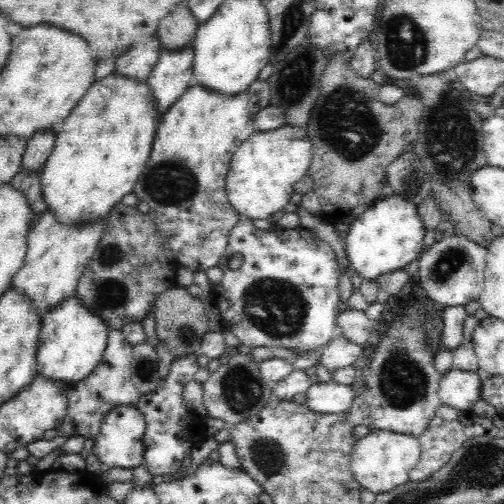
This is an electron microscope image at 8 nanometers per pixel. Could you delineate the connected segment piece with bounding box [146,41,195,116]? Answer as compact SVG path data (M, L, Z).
M193 41L180 49L161 52L157 64L146 79L152 87L161 116L194 81L194 60Z

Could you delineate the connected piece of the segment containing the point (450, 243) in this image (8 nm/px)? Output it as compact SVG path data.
M454 233L436 240L421 253L419 275L426 294L443 307L465 306L479 300L484 290L487 268L487 247L462 235Z

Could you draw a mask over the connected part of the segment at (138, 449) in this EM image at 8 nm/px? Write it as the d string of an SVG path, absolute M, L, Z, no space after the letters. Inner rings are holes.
M133 405L113 406L103 417L99 433L93 436L93 453L104 467L133 469L142 464L144 445L141 438L145 429L143 414Z

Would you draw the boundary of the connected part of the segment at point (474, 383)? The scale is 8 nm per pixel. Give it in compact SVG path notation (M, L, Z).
M452 365L442 373L439 382L442 403L456 409L470 409L480 399L481 380L477 371L462 370Z

